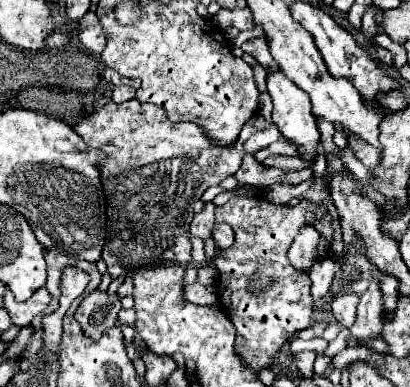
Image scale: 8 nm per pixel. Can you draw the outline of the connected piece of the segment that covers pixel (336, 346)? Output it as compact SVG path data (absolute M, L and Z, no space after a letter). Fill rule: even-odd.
M343 328L343 330L341 330L341 334L339 334L333 342L329 342L329 346L325 348L325 352L323 352L323 354L331 358L331 356L335 356L337 352L341 352L341 350L347 346L347 344L345 344L345 336L349 336L349 330L345 330L345 328Z

